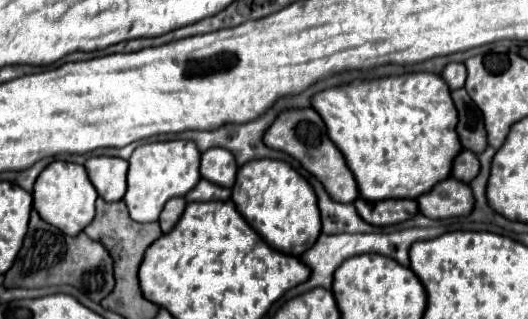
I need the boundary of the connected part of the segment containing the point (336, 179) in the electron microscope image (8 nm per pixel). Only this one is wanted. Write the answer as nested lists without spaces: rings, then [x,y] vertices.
[[[293,108],[293,110],[279,112],[275,122],[265,130],[263,142],[265,142],[265,146],[269,146],[273,150],[281,150],[281,152],[293,156],[295,160],[299,160],[301,166],[325,186],[325,190],[329,192],[329,196],[335,202],[349,204],[355,198],[359,198],[357,182],[355,182],[351,170],[347,168],[343,154],[327,138],[325,124],[317,116],[317,112],[313,112],[313,108]]]

